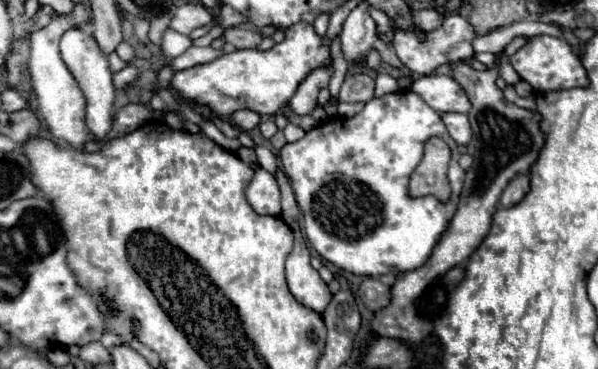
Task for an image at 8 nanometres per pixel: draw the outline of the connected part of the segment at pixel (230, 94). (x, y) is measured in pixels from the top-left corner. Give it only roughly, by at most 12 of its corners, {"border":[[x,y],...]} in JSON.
{"border":[[296,23],[268,51],[236,49],[170,85],[222,117],[276,115],[330,39]]}

